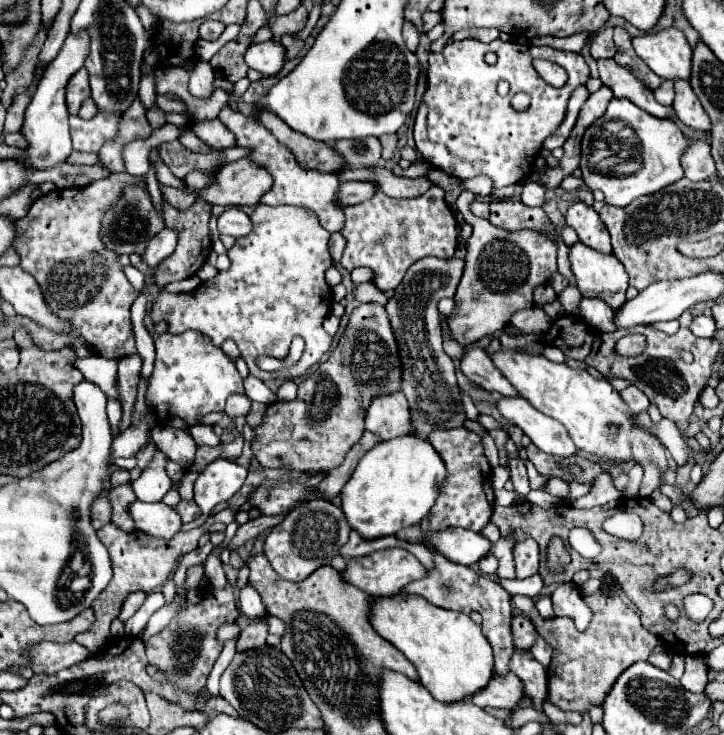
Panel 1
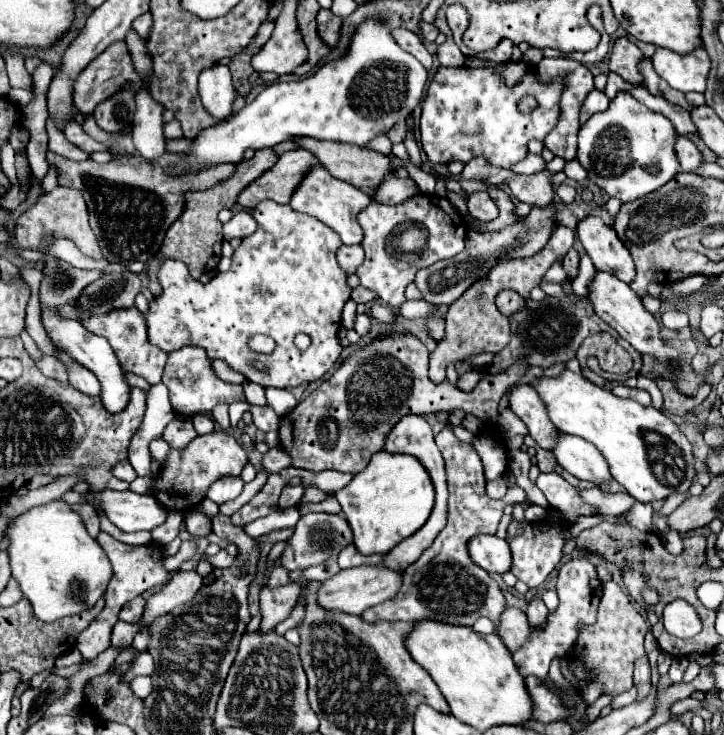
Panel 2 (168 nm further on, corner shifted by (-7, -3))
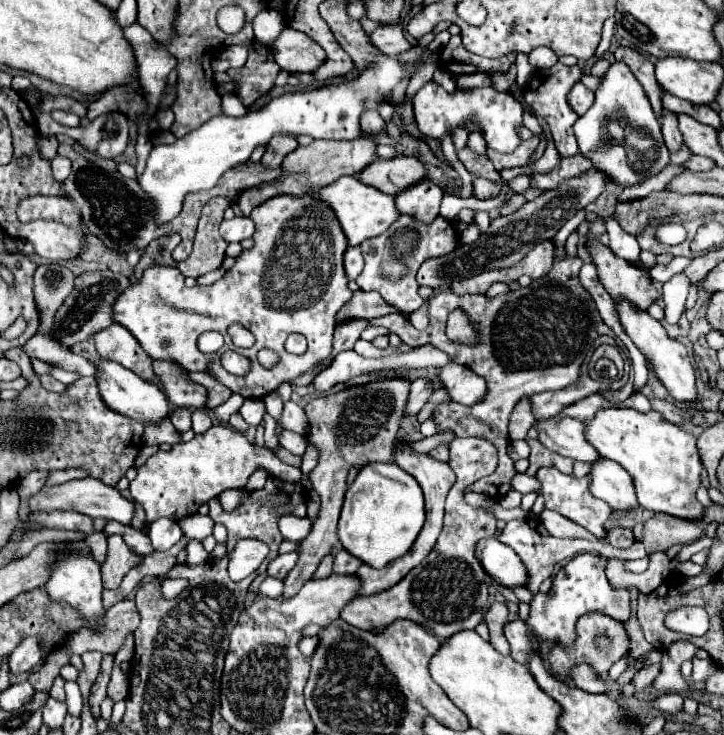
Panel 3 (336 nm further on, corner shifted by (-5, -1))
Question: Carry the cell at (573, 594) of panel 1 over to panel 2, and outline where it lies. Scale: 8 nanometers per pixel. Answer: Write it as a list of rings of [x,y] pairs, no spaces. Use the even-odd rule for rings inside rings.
[[[574,557],[574,559],[568,559],[562,567],[560,567],[560,575],[558,575],[558,585],[556,585],[556,591],[558,591],[558,599],[560,599],[560,605],[554,613],[550,613],[548,617],[548,625],[544,631],[540,633],[534,633],[532,631],[532,637],[528,639],[528,643],[524,647],[520,647],[518,651],[512,653],[514,657],[514,663],[518,667],[518,673],[522,677],[528,677],[528,675],[536,675],[540,677],[542,681],[546,679],[548,675],[548,665],[554,657],[566,656],[566,653],[570,651],[570,647],[574,645],[576,641],[576,635],[578,635],[578,625],[584,623],[584,625],[592,625],[596,622],[598,612],[598,601],[600,601],[600,595],[602,595],[602,585],[600,585],[600,579],[596,575],[596,567],[586,559],[586,557]]]

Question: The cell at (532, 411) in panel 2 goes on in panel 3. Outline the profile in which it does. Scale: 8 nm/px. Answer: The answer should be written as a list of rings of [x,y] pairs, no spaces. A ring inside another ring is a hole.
[[[544,419],[536,423],[536,429],[538,441],[564,457],[584,463],[596,463],[600,459],[594,445],[584,437],[584,425],[576,419],[562,419],[560,423]]]

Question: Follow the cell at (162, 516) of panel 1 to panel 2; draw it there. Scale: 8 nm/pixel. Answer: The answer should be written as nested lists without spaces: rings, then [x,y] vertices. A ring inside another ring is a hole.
[[[106,489],[106,491],[100,493],[98,497],[92,495],[92,493],[88,493],[88,495],[86,495],[86,501],[92,503],[92,505],[102,503],[108,519],[110,519],[116,527],[120,527],[122,531],[142,531],[142,529],[144,529],[144,531],[152,531],[152,529],[160,527],[160,525],[166,521],[166,517],[168,517],[168,511],[166,511],[166,509],[156,501],[156,497],[152,497],[150,493],[140,495],[140,493],[134,493],[134,491],[110,491],[110,489]]]

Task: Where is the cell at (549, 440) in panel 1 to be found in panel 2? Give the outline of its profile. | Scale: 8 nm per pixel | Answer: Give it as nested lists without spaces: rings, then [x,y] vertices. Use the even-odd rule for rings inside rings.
[[[558,431],[552,455],[562,469],[582,481],[594,481],[598,487],[604,487],[612,479],[608,463],[604,461],[600,451],[582,437]]]

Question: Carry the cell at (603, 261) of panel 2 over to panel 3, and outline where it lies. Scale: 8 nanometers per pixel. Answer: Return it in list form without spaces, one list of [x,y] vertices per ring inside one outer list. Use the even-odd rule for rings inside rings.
[[[592,239],[588,243],[588,249],[594,257],[600,281],[614,303],[628,301],[630,305],[646,311],[658,299],[660,293],[652,285],[650,275],[644,275],[644,271],[632,267],[626,259],[620,259],[608,247]]]

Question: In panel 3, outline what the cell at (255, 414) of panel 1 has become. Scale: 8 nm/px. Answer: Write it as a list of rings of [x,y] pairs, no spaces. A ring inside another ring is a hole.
[[[154,361],[152,363],[154,373],[164,381],[166,387],[166,397],[170,403],[176,407],[204,407],[206,405],[206,389],[186,381],[182,367],[176,363],[166,363],[166,361]]]

